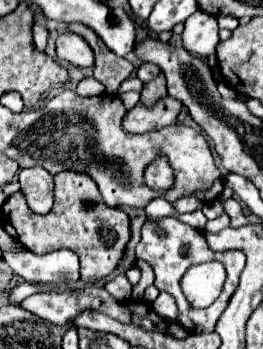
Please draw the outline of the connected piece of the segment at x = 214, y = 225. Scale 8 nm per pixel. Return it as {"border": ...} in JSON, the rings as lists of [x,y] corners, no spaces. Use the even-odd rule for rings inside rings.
{"border":[[[224,212],[220,218],[208,220],[206,226],[204,226],[204,230],[206,230],[206,232],[220,232],[220,230],[224,230],[224,228],[228,228],[228,226],[230,226],[230,218],[228,218],[228,214]]]}

